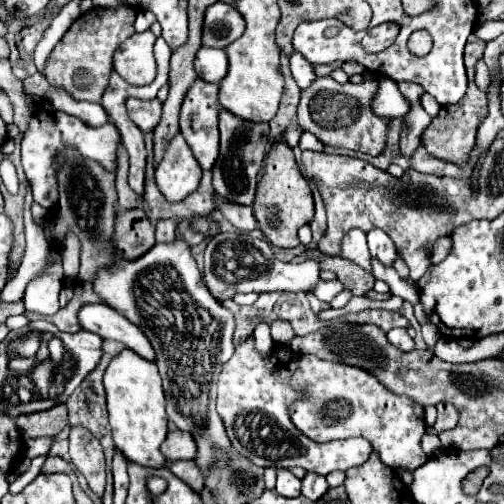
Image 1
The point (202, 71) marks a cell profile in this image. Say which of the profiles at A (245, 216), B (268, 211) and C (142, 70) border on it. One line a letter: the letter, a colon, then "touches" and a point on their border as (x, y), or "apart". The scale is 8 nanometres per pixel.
A: apart
B: apart
C: apart

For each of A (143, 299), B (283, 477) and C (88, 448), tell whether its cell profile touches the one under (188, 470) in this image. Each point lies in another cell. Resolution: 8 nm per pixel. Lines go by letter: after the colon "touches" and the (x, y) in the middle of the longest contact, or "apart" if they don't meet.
A: touches (198, 466)
B: apart
C: apart

